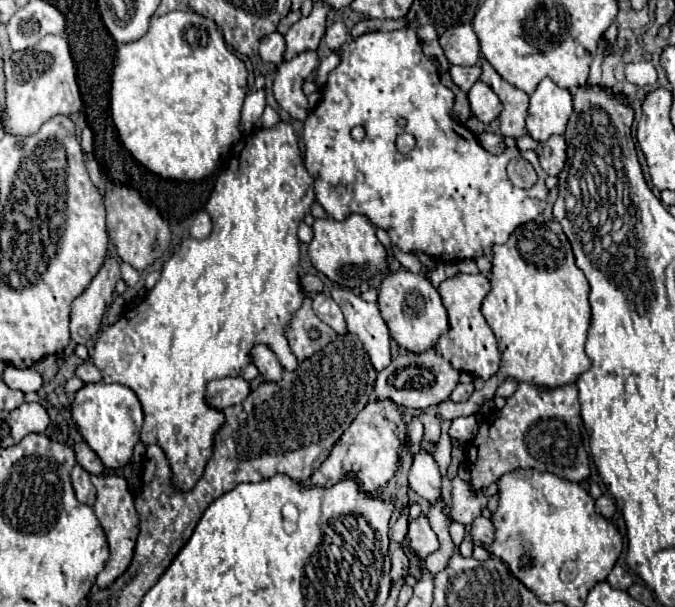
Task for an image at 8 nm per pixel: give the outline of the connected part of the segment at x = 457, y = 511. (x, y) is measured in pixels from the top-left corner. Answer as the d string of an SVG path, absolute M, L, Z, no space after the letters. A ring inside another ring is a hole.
M458 476L452 480L452 522L470 526L470 522L480 516L482 508L486 506L486 498L482 490L478 494L470 492L470 486L460 480Z

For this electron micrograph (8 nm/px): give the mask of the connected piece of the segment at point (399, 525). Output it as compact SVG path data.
M408 507L403 510L400 518L396 520L396 524L392 526L392 530L390 530L390 540L394 540L394 542L402 542L404 540L404 534L407 532L408 528Z

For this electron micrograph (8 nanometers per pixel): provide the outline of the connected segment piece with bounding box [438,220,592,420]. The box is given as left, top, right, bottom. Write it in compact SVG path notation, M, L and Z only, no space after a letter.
M556 220L526 222L510 234L506 244L492 246L492 270L488 280L492 290L482 302L482 316L498 338L502 366L494 380L488 380L466 402L442 402L438 406L442 420L476 414L486 400L494 398L496 388L506 378L556 388L576 382L576 378L592 366L584 352L590 326L590 286L576 268L570 242Z

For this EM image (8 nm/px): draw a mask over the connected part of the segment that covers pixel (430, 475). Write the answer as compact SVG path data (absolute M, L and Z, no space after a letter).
M420 450L414 460L412 460L412 468L408 474L408 482L410 488L420 494L424 500L428 500L430 504L434 504L436 500L440 500L440 472L438 466L432 458L430 452Z

